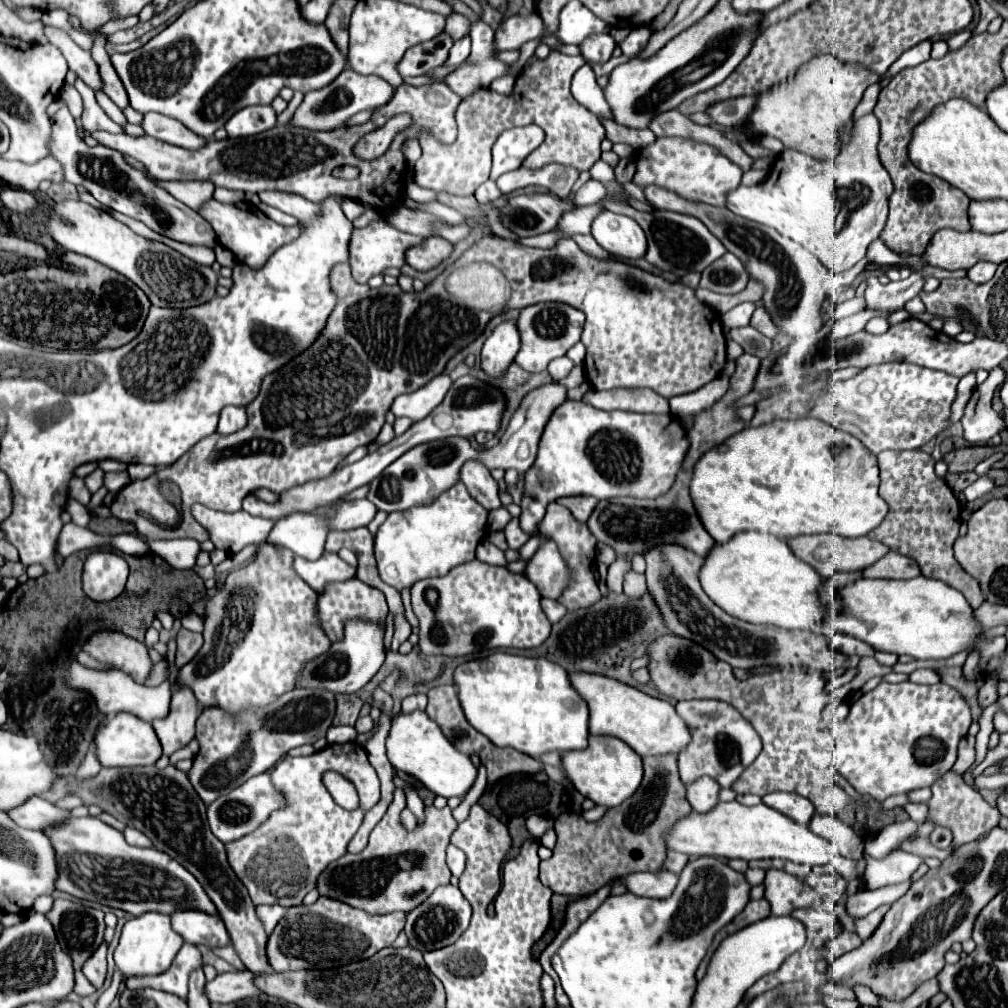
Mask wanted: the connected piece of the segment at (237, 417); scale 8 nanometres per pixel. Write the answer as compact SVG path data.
M225 406L221 410L217 432L221 432L221 434L233 434L233 432L241 430L245 424L247 424L245 408L241 408L241 406Z

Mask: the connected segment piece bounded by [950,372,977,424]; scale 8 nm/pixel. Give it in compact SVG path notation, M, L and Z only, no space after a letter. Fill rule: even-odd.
M971 372L960 379L957 386L957 396L955 402L953 403L953 406L951 407L951 423L954 424L961 420L965 404L967 403L967 400L969 400L969 398L971 397L971 394L973 393L976 385L976 375L974 372Z

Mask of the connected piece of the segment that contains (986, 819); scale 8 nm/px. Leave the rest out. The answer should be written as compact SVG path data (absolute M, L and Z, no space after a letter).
M953 770L945 772L943 776L939 776L939 778L933 782L931 792L933 792L933 796L931 796L931 800L927 802L929 808L931 808L931 818L929 818L929 820L935 822L935 824L939 824L939 826L951 828L951 832L953 832L953 836L955 836L955 838L953 838L953 846L955 846L955 848L959 848L959 846L965 844L965 842L971 842L971 840L979 838L981 834L989 832L991 828L995 828L995 826L999 824L999 810L993 808L993 806L989 806L989 804L981 798L981 794L975 792L975 790L971 790L971 788L963 782L963 778L961 778L957 772L953 772Z

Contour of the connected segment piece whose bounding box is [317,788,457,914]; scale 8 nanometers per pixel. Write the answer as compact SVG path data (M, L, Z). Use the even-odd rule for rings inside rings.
M397 788L389 810L373 828L367 848L361 854L345 854L343 858L331 862L319 876L317 890L321 896L341 900L359 910L365 910L367 914L389 914L397 910L411 912L437 886L449 884L451 874L445 864L445 848L453 830L457 828L457 822L451 816L451 808L445 806L443 810L437 810L435 806L427 806L425 824L411 832L407 832L399 822L403 808L405 796L403 790Z

